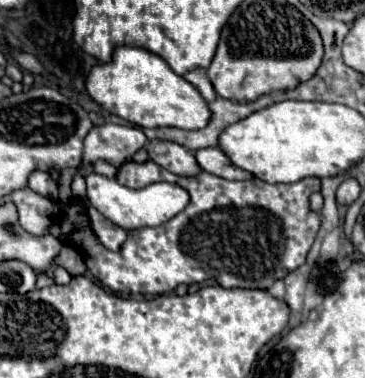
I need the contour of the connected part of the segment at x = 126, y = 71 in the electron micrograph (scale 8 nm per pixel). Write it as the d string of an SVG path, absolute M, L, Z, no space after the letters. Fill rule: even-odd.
M117 47L113 61L95 65L87 77L87 91L103 109L139 127L203 129L211 121L211 109L199 89L171 71L159 55L139 47Z

